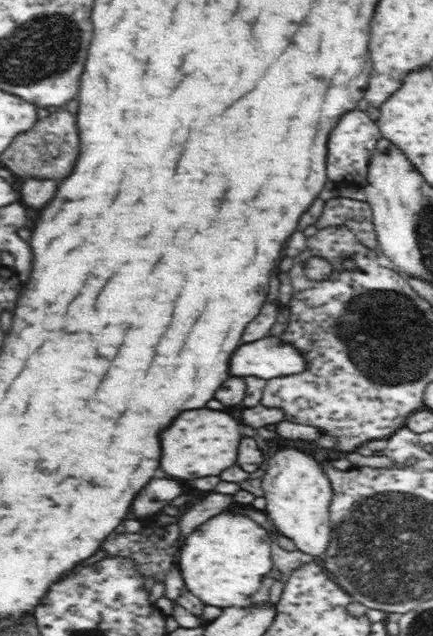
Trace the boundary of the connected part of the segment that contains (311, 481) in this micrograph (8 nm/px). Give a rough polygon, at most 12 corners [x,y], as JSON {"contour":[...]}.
{"contour":[[278,450],[262,478],[266,514],[322,557],[331,482],[312,456]]}

